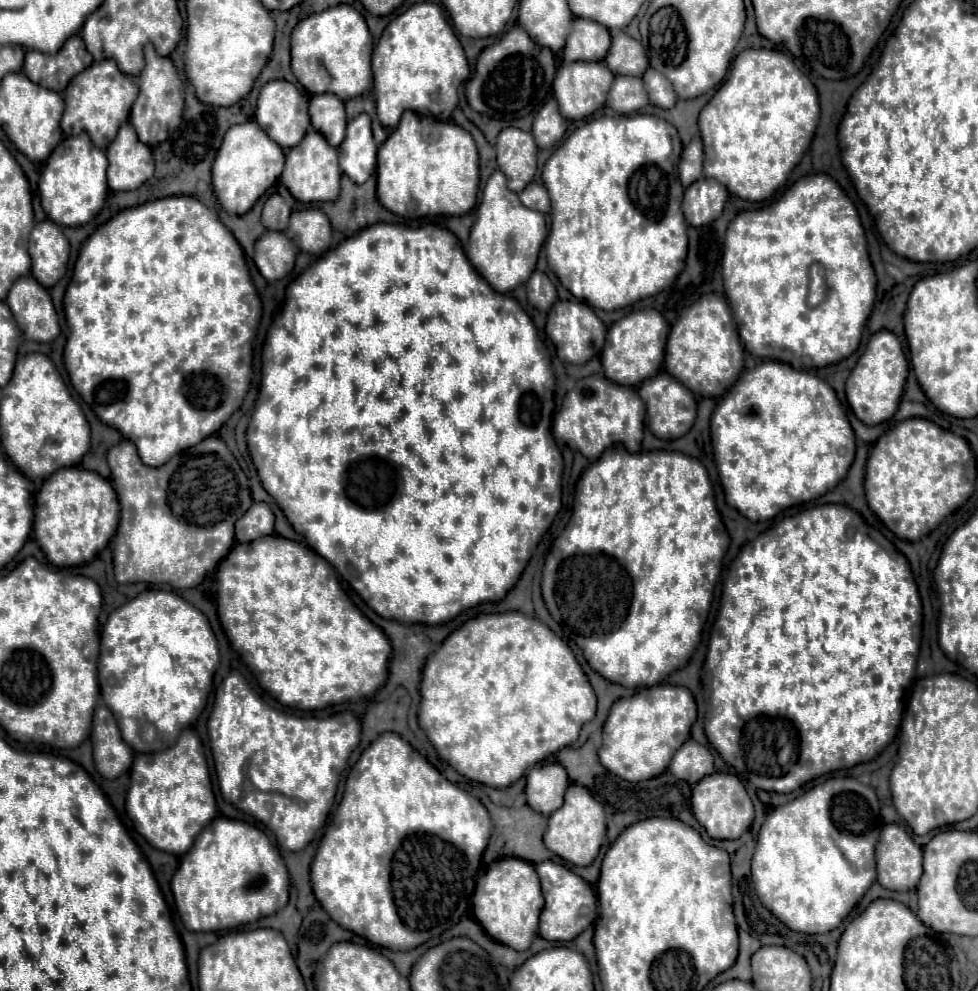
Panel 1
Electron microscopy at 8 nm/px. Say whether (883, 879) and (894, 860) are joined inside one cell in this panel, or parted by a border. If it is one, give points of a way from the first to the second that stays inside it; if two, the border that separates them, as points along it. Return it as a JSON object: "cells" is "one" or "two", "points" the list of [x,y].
{"cells":"one","points":[[882,874]]}

